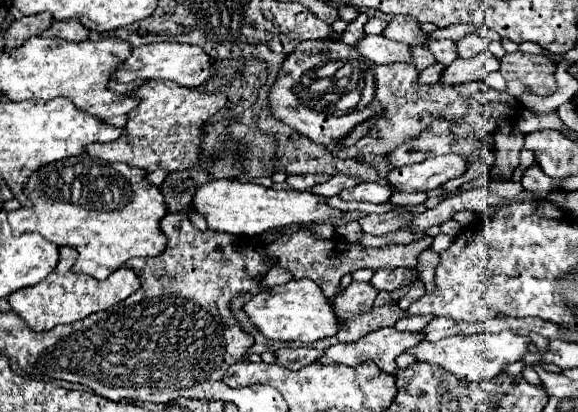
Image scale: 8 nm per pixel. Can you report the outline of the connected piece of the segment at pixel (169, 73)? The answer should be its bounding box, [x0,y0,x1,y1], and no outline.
[112,42,212,88]

